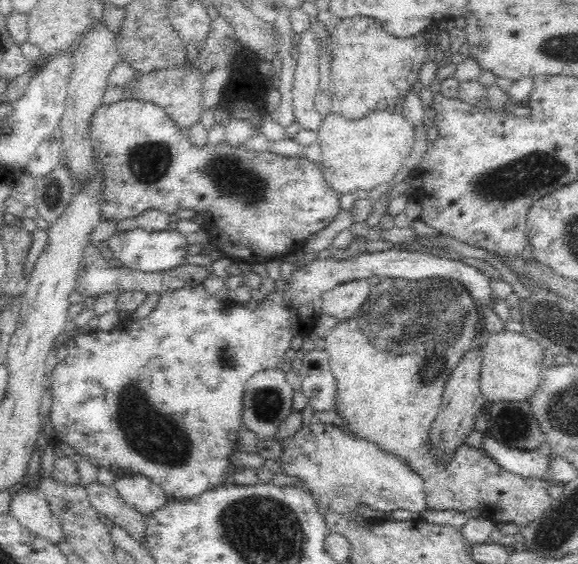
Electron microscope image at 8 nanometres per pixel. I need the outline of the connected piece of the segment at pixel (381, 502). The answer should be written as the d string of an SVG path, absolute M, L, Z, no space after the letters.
M303 424L301 429L290 438L280 439L283 454L278 461L281 473L295 477L312 494L318 506L325 506L325 510L335 513L355 514L355 509L360 503L369 505L377 511L391 513L394 509L407 509L413 513L420 513L427 509L426 496L424 495L424 482L421 475L417 475L407 463L396 455L383 451L376 443L353 437L339 430L331 424Z

